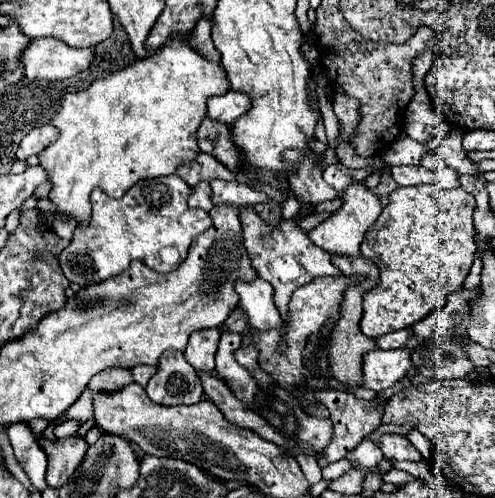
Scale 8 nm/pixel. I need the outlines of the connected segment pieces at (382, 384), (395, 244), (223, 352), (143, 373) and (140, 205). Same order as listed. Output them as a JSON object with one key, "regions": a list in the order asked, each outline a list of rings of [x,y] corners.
{"regions":[[[[407,348],[397,350],[371,350],[363,356],[365,388],[381,392],[403,380],[405,372],[413,366],[411,352]]],[[[419,184],[411,188],[397,188],[389,194],[389,204],[383,208],[373,226],[373,232],[377,232],[377,236],[369,236],[361,244],[361,254],[365,258],[371,258],[381,272],[379,286],[363,296],[363,316],[359,328],[365,336],[379,338],[387,332],[413,326],[431,310],[441,308],[445,304],[445,298],[463,286],[477,250],[473,210],[475,198],[463,188],[443,190],[435,184]]],[[[223,330],[221,334],[221,344],[217,350],[217,372],[219,376],[227,382],[231,392],[249,408],[255,408],[255,380],[253,376],[237,364],[235,360],[235,350],[241,346],[241,334]]],[[[135,366],[135,368],[131,370],[133,382],[137,382],[137,384],[141,384],[141,386],[147,386],[149,378],[151,378],[155,372],[157,372],[155,366]]],[[[177,174],[165,178],[141,180],[119,200],[109,198],[107,194],[99,192],[99,188],[93,190],[89,196],[93,206],[91,224],[87,228],[75,228],[71,244],[59,254],[59,264],[65,278],[79,286],[95,284],[127,270],[133,260],[141,260],[147,268],[155,272],[173,272],[187,258],[187,252],[195,242],[195,238],[212,226],[210,215],[201,208],[189,208],[187,198],[189,198],[189,186],[183,184],[183,180]]]]}

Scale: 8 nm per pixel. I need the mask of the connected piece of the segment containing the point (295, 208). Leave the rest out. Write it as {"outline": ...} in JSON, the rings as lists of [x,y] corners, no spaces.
{"outline":[[[287,198],[282,204],[282,215],[286,219],[299,216],[299,202],[296,198]]]}

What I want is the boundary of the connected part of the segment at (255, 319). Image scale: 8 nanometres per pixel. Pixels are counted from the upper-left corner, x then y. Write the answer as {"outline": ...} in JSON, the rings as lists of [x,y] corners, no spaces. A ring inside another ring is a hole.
{"outline":[[[259,276],[253,282],[235,284],[235,290],[239,294],[239,304],[243,304],[243,310],[249,316],[249,326],[255,330],[271,330],[281,328],[281,314],[273,302],[273,286]]]}

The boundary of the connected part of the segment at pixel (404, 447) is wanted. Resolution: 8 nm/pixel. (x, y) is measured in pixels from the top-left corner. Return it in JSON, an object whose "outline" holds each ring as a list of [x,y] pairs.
{"outline":[[[383,434],[379,438],[379,448],[383,456],[391,460],[415,460],[415,462],[421,460],[417,448],[407,440],[407,436],[401,434]]]}

